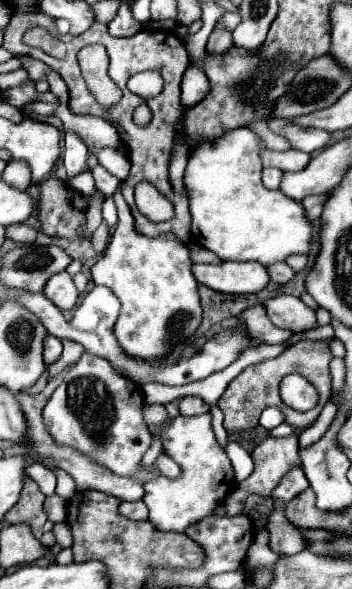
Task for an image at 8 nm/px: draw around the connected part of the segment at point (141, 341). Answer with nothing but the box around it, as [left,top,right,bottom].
[92,191,200,361]

